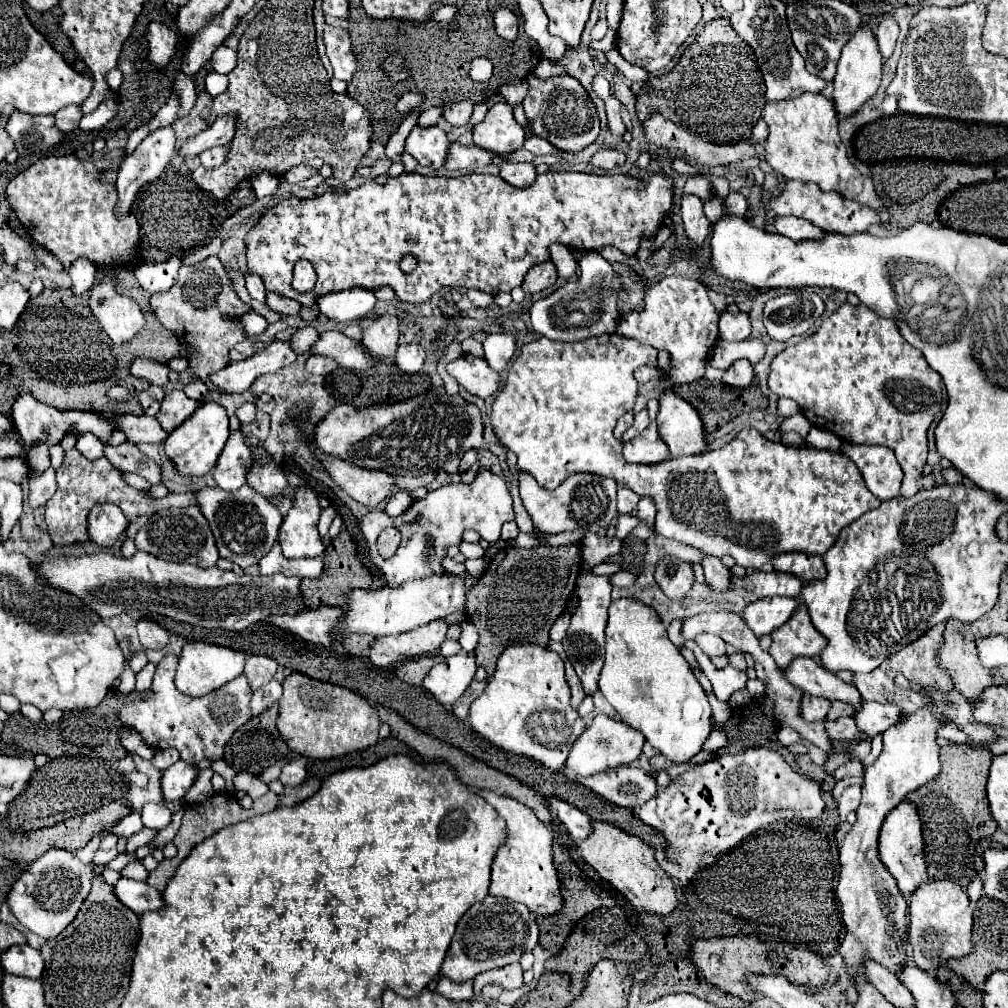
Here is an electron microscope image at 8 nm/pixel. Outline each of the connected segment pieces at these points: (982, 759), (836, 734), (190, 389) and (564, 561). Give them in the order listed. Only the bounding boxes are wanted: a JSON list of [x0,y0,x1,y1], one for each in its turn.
[[907,746,997,888],[825,718,873,742],[183,378,209,402],[467,544,581,676]]

